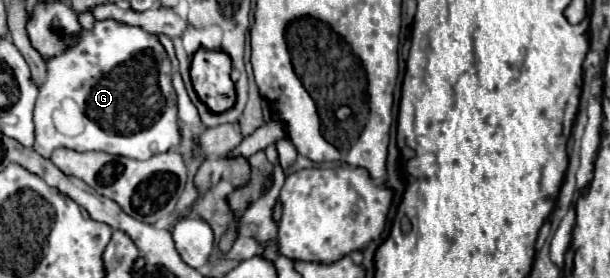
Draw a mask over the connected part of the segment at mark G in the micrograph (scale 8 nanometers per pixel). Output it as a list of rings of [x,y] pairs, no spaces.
[[[115,20],[95,22],[93,30],[83,30],[79,44],[67,48],[61,56],[47,62],[47,80],[39,90],[35,104],[35,144],[33,150],[49,158],[57,148],[73,148],[77,152],[99,150],[115,156],[147,160],[155,154],[179,146],[181,134],[177,126],[177,94],[171,86],[171,62],[157,36]]]

